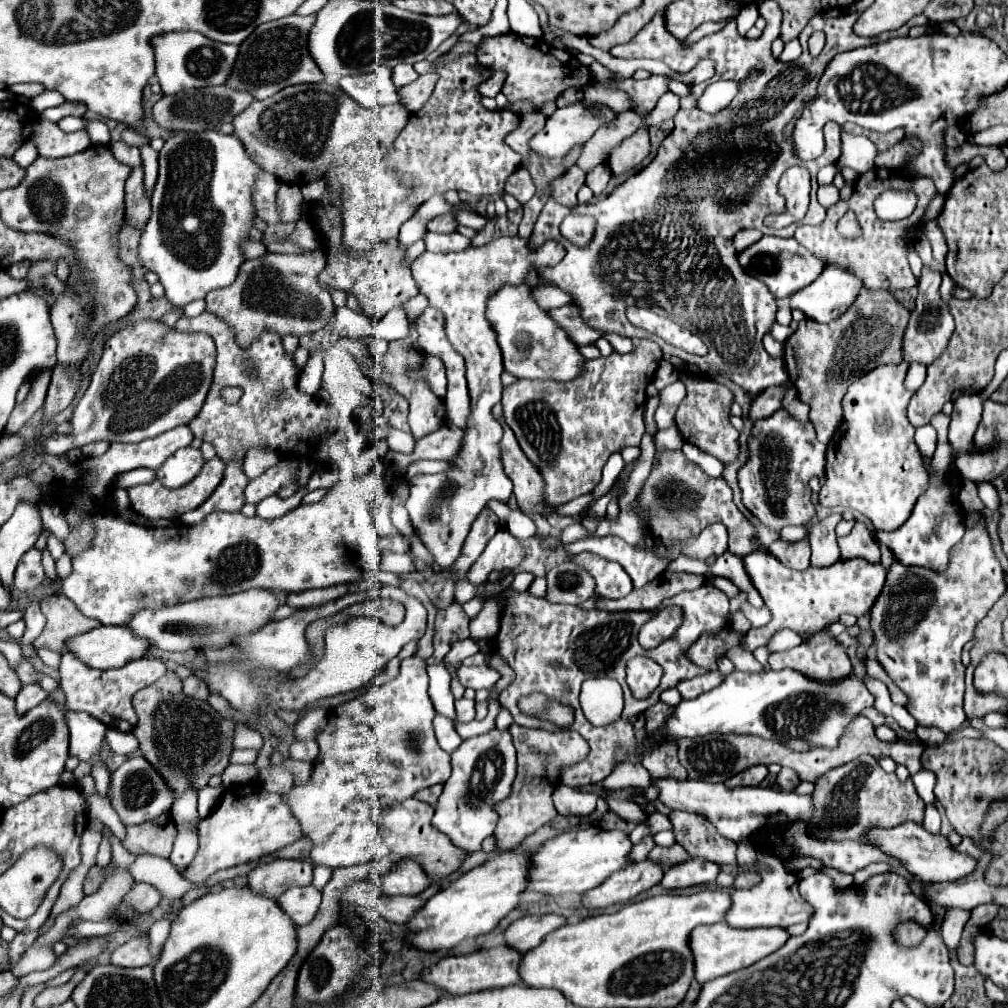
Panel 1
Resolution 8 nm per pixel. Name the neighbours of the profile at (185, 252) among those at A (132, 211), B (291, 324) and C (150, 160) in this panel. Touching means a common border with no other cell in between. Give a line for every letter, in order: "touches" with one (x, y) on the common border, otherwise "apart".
A: touches (151, 213)
B: touches (228, 284)
C: touches (157, 174)

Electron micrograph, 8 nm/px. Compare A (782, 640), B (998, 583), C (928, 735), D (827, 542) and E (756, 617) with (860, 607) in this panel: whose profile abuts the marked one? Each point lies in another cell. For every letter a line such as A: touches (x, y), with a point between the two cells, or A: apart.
A: touches (788, 629)
B: touches (878, 592)
C: apart
D: touches (826, 566)
E: touches (769, 619)

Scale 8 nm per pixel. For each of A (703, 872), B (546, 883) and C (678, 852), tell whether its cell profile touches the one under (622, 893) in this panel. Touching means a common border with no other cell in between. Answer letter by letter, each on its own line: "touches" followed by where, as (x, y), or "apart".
A: touches (663, 875)
B: touches (607, 878)
C: touches (657, 861)

